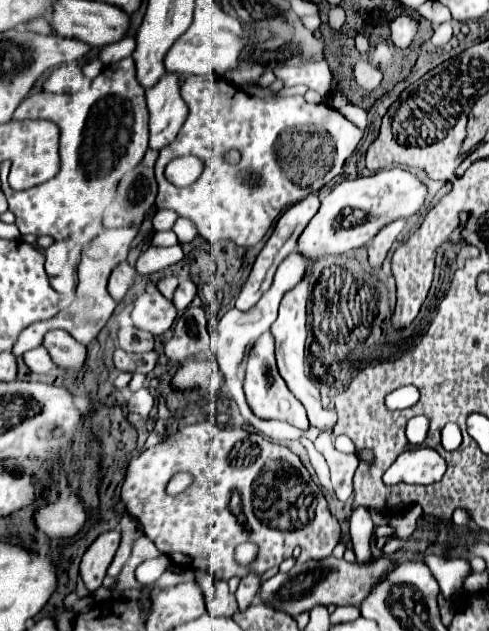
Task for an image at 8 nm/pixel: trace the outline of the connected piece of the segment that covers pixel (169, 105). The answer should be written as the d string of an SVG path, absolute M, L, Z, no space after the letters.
M165 73L165 77L145 93L149 107L149 147L153 151L171 145L185 123L187 105L179 95L181 79L181 75Z

